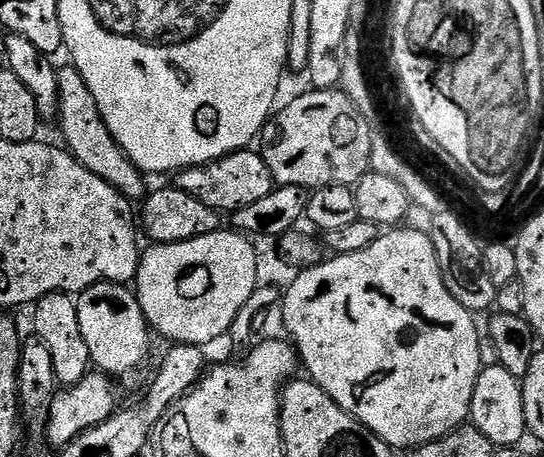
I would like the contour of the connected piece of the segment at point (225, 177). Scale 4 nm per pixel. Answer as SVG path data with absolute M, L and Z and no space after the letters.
M231 150L212 159L212 164L185 168L178 173L177 186L185 194L199 199L205 206L215 208L220 214L230 214L238 208L253 206L253 202L258 202L271 192L273 177L269 166L265 166L262 155L258 151L247 151L251 150Z

